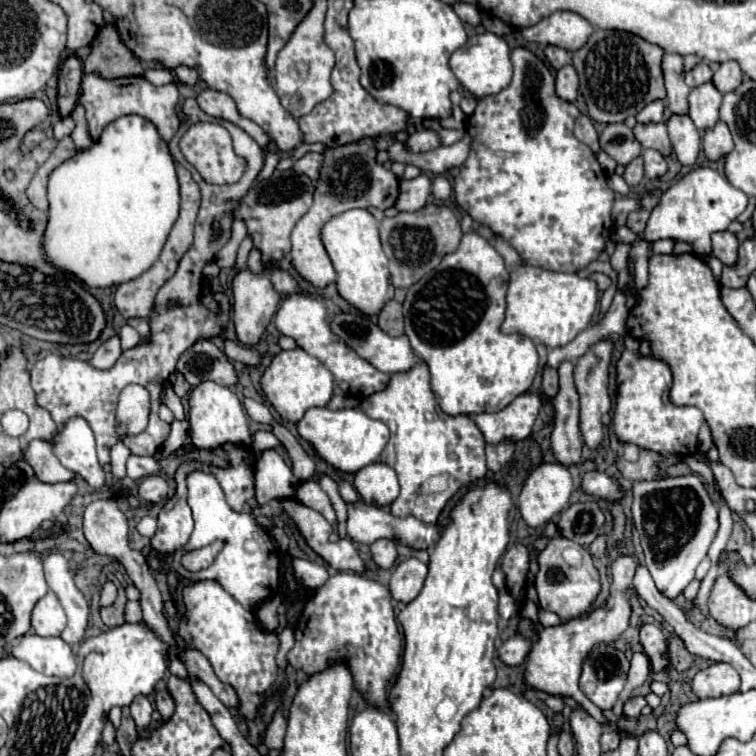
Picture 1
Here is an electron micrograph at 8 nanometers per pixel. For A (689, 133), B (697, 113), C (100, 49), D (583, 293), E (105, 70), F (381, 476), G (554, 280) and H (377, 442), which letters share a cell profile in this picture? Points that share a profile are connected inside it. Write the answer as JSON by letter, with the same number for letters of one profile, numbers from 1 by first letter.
{"A":1,"B":2,"C":3,"D":4,"E":3,"F":5,"G":4,"H":6}

